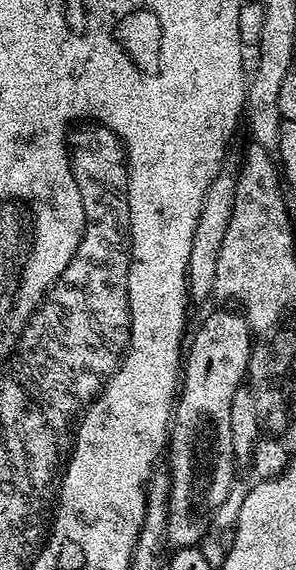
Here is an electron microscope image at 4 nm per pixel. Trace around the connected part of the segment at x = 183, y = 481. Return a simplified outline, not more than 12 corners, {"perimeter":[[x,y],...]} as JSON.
{"perimeter":[[214,310],[184,354],[166,542],[197,546],[236,485],[252,331]]}

